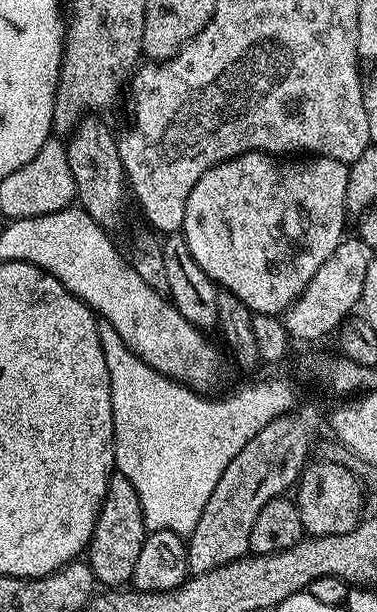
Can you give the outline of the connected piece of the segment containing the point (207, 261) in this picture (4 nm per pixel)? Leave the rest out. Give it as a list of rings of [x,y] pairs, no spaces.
[[[243,151],[225,159],[220,159],[209,169],[206,169],[200,179],[192,187],[188,195],[188,203],[184,207],[184,221],[180,232],[192,251],[192,259],[200,263],[200,267],[209,274],[213,280],[223,283],[231,293],[237,295],[245,305],[264,315],[278,315],[283,312],[287,303],[306,285],[308,279],[315,274],[315,269],[336,251],[342,234],[340,229],[346,220],[346,196],[348,195],[348,175],[350,166],[345,161],[337,161],[332,157],[310,155],[305,159],[279,159],[275,154],[265,151]]]

